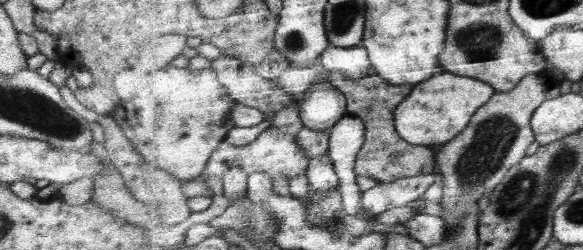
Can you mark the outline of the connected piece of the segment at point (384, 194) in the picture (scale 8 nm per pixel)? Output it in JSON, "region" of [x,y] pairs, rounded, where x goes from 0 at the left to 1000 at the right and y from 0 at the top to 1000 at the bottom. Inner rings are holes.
{"region":[[[753,688],[719,696],[715,708],[688,712],[686,724],[654,732],[624,768],[623,844],[630,864],[648,864],[696,816],[720,800],[731,760],[756,720]]]}

